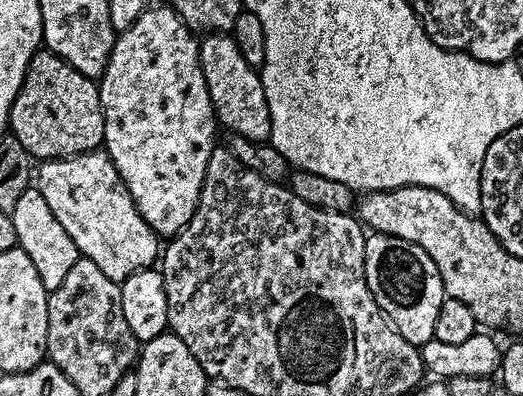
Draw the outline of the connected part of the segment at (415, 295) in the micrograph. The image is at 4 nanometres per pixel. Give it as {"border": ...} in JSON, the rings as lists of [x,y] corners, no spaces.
{"border":[[[371,233],[365,243],[365,279],[381,311],[390,319],[393,327],[397,327],[397,331],[409,339],[409,343],[421,347],[435,340],[433,326],[437,323],[437,314],[441,311],[445,294],[433,259],[429,259],[421,247],[393,235]]]}

